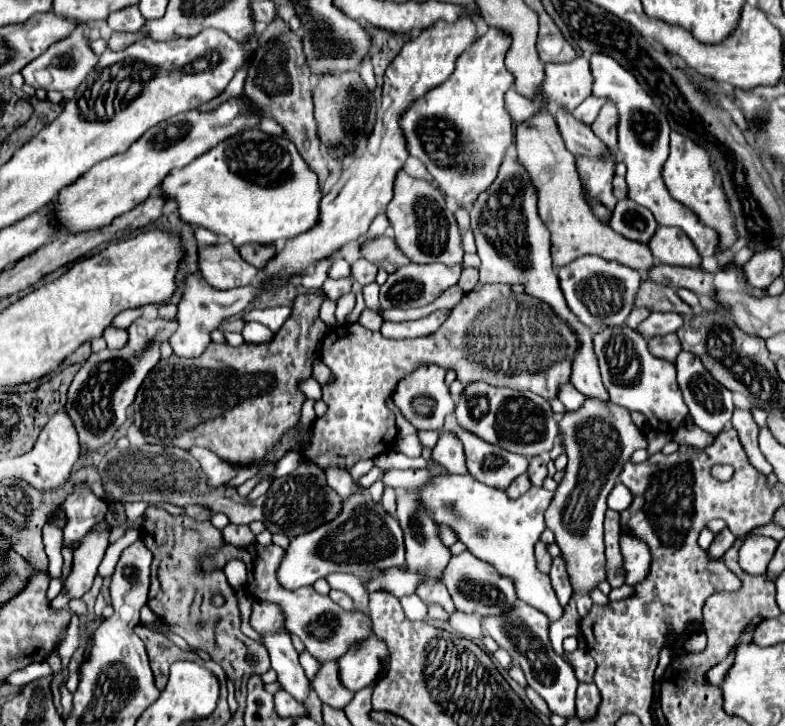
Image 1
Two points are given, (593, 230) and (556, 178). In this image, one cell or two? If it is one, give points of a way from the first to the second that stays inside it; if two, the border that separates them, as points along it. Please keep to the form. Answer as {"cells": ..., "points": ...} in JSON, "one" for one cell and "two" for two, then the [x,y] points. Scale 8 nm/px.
{"cells":"one","points":[[586,219]]}

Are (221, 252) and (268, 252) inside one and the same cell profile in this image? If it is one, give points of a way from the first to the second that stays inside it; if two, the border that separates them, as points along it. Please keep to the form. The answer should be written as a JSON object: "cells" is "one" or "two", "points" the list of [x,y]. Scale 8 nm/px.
{"cells":"two","points":[[238,248],[241,258],[244,259],[245,262],[251,263],[254,267],[256,267],[257,270],[260,271]]}

